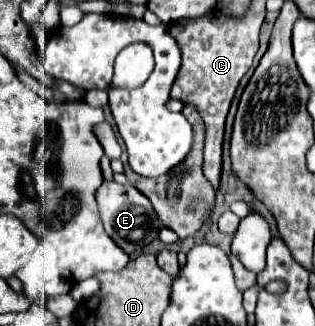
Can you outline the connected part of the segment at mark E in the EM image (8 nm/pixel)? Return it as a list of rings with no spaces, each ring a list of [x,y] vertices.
[[[103,182],[97,190],[97,204],[101,212],[101,220],[105,226],[105,232],[111,236],[111,240],[131,258],[141,254],[153,240],[157,240],[161,230],[161,220],[157,218],[157,212],[153,210],[151,202],[135,188],[135,186],[121,186],[117,182]]]

